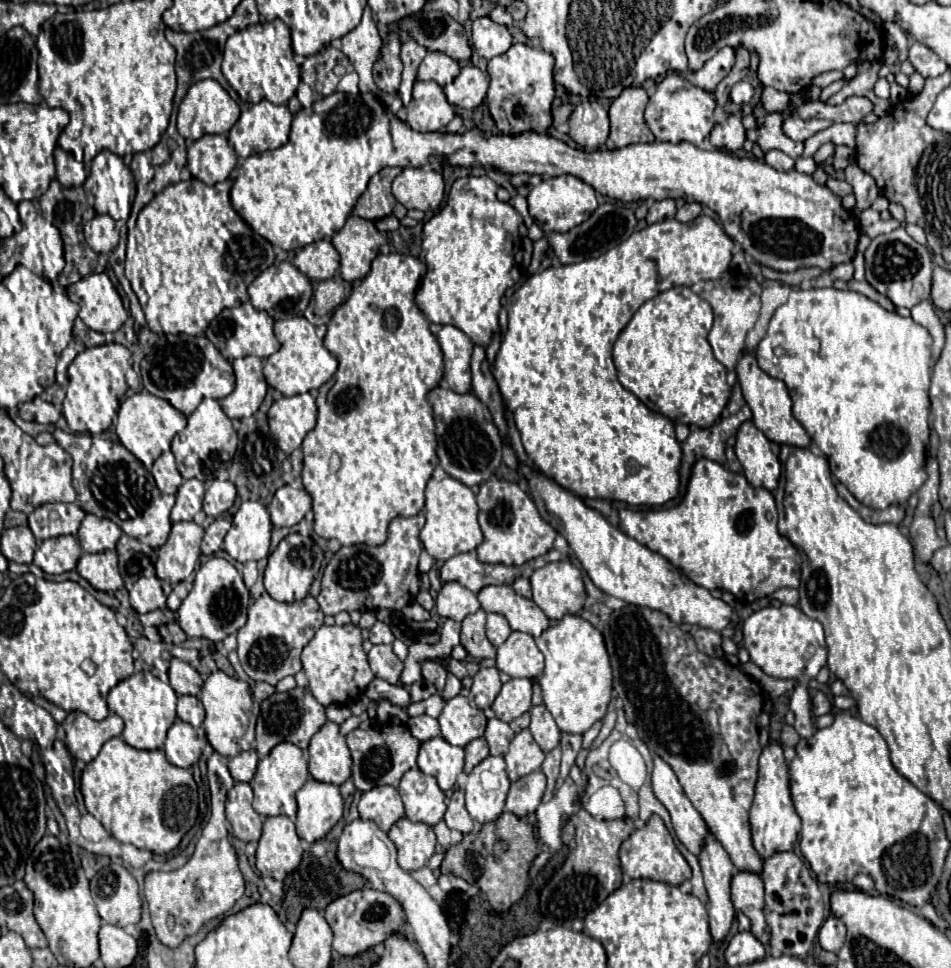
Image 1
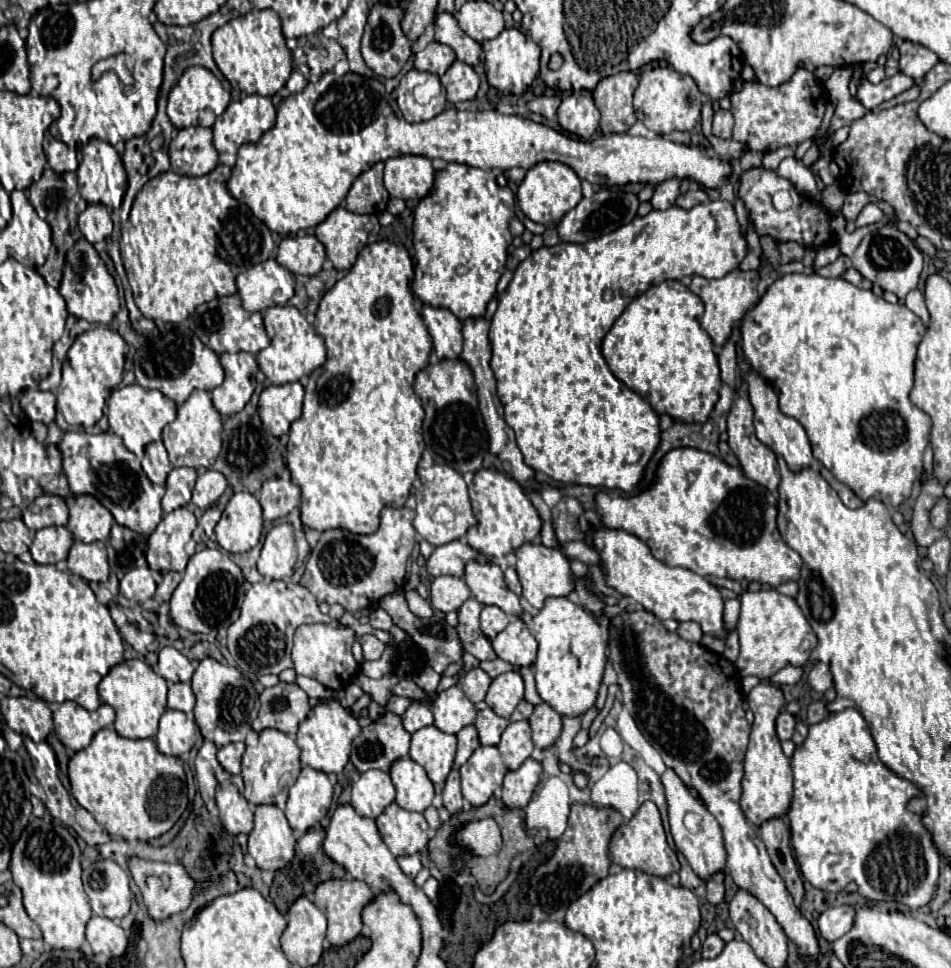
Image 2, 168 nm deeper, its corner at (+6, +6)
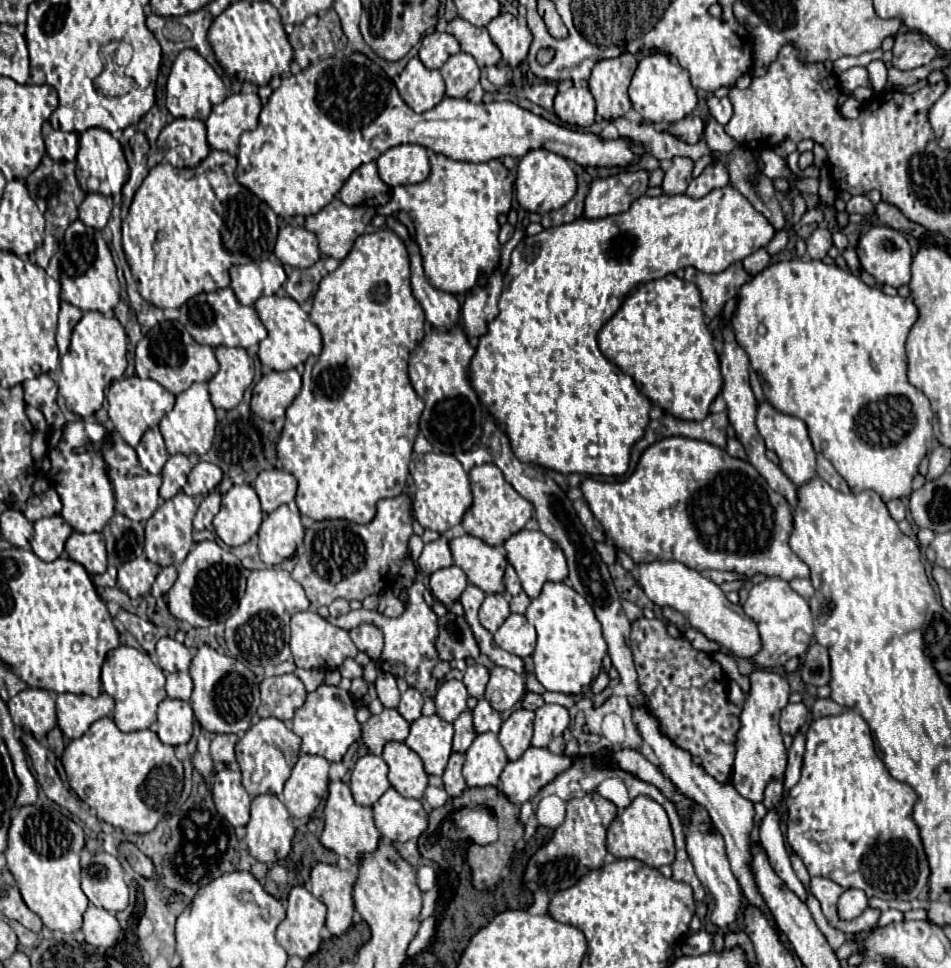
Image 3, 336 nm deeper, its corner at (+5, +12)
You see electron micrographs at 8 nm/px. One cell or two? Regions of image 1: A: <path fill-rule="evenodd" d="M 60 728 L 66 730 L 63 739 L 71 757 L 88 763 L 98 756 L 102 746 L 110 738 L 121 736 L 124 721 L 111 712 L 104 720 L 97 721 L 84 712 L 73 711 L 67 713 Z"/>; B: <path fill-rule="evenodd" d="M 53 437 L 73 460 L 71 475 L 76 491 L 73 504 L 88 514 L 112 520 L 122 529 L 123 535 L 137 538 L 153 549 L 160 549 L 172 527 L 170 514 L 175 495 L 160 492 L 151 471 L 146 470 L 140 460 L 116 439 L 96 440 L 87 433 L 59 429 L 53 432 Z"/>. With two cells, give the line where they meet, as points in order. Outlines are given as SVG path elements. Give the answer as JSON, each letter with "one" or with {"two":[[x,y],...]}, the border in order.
{"A":"one","B":"one"}

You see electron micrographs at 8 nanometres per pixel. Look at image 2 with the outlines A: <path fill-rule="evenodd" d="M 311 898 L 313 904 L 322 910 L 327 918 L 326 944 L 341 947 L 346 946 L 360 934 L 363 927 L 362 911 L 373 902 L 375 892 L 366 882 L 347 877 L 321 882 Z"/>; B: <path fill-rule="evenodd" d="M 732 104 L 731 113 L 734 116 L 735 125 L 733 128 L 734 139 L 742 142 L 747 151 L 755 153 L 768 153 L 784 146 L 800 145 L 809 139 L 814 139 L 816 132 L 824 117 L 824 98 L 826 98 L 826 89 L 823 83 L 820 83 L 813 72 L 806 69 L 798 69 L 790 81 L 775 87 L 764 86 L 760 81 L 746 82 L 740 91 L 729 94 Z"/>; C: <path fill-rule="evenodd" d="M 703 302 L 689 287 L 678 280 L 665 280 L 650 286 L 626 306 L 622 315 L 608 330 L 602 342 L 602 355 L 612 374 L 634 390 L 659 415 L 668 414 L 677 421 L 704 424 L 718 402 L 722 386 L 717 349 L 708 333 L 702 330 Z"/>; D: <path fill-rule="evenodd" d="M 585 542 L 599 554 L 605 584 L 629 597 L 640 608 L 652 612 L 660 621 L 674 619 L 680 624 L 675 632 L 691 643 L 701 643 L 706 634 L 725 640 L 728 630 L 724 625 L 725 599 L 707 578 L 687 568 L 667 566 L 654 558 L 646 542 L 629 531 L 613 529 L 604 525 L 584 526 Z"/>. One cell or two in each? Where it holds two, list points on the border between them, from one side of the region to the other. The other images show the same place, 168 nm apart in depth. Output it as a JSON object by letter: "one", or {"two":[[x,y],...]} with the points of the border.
{"A":"one","B":"one","C":"one","D":{"two":[[680,623],[687,620],[695,621],[704,635]]}}

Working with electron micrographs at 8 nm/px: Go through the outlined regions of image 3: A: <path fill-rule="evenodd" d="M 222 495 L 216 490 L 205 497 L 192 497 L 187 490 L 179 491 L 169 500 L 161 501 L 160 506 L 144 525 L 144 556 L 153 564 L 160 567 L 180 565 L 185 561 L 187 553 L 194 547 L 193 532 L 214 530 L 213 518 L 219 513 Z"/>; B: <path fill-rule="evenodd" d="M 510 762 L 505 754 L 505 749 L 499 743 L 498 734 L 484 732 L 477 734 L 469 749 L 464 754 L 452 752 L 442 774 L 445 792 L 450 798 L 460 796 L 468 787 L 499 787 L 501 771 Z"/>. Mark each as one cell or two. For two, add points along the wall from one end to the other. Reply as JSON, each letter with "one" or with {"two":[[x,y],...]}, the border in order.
{"A":{"two":[[198,500],[191,522],[194,529]]},"B":{"two":[[464,754],[461,772],[464,782],[468,786]]}}

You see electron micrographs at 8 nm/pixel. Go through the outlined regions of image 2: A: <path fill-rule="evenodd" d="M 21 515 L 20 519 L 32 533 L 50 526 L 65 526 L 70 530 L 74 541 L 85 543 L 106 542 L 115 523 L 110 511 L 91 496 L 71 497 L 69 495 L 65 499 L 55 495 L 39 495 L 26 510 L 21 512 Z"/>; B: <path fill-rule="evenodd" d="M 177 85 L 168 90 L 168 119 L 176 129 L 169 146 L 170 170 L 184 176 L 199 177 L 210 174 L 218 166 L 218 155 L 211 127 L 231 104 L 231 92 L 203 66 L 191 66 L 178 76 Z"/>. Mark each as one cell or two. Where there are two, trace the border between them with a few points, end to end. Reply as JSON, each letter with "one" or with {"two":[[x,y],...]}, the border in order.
{"A":{"two":[[65,499],[68,508],[68,518],[65,526]]},"B":{"two":[[210,127],[193,125],[176,131]]}}

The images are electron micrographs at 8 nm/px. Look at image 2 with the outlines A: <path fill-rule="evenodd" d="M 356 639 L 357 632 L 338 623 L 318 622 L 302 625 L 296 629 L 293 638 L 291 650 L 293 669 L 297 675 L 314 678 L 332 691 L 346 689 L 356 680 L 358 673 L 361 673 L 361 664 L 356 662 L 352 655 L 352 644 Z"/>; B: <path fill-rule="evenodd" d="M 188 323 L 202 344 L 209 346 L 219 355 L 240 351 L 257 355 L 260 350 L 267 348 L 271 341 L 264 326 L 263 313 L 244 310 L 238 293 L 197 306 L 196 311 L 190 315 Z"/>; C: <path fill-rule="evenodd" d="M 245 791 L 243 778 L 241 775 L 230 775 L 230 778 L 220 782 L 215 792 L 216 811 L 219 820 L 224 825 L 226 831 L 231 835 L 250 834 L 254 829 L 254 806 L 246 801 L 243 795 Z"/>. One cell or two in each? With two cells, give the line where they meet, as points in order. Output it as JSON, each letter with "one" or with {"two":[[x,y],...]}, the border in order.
{"A":"one","B":"one","C":"one"}

